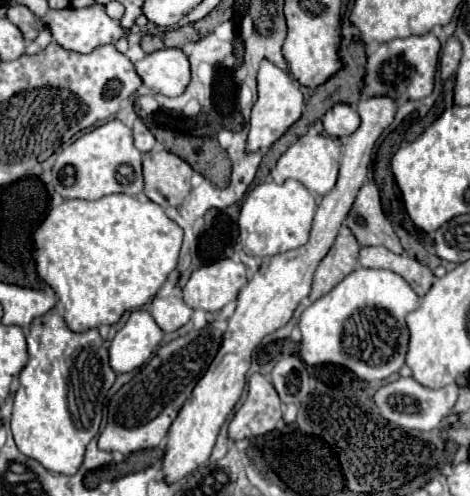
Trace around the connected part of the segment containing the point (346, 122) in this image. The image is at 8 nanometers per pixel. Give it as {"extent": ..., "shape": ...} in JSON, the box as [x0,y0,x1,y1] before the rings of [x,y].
{"extent":[323,105,359,137],"shape":[[[335,105],[333,109],[329,109],[323,117],[323,127],[329,135],[333,137],[349,137],[353,131],[357,131],[359,127],[359,115],[353,107],[349,105]]]}

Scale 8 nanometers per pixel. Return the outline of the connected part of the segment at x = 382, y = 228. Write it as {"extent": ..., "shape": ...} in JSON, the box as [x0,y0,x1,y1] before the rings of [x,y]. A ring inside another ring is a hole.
{"extent":[347,183,405,253],"shape":[[[365,183],[359,189],[357,199],[347,215],[347,225],[363,247],[365,245],[383,245],[393,253],[405,251],[399,237],[395,235],[391,221],[383,213],[379,189],[375,183]]]}

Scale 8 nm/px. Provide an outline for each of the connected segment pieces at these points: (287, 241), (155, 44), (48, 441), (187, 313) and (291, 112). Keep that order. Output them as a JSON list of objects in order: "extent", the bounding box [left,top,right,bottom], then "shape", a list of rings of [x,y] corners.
[{"extent":[237,179,317,257],"shape":[[[289,179],[281,185],[273,181],[257,185],[243,201],[241,215],[237,221],[239,239],[245,253],[255,257],[271,257],[305,245],[309,241],[315,209],[317,209],[317,203],[313,195],[295,179]]]},{"extent":[141,33,165,53],"shape":[[[159,33],[159,35],[145,35],[143,41],[141,41],[141,47],[143,47],[145,53],[153,53],[153,51],[157,51],[157,49],[163,49],[163,47],[165,47],[165,43],[163,43],[163,33]]]},{"extent":[11,309,115,475],"shape":[[[51,309],[45,317],[35,319],[31,323],[27,335],[27,353],[29,359],[19,375],[21,385],[15,393],[13,417],[11,417],[11,433],[15,445],[23,455],[39,461],[47,471],[61,475],[75,475],[83,465],[89,441],[99,433],[103,401],[107,391],[115,383],[115,373],[107,361],[107,349],[97,329],[75,333],[65,325],[59,309]]]},{"extent":[149,297,193,331],"shape":[[[155,297],[151,301],[151,307],[149,307],[155,323],[163,329],[163,331],[177,331],[179,327],[183,327],[191,315],[193,315],[193,309],[179,297],[167,297],[167,299],[161,299],[161,297]]]},{"extent":[247,61,303,153],"shape":[[[263,61],[259,67],[257,89],[259,89],[259,99],[251,111],[251,129],[249,129],[249,137],[247,137],[247,153],[267,151],[279,137],[283,137],[283,133],[303,113],[303,93],[299,91],[299,85],[295,83],[295,79],[289,73],[281,71],[279,67],[275,67],[269,61]]]}]

